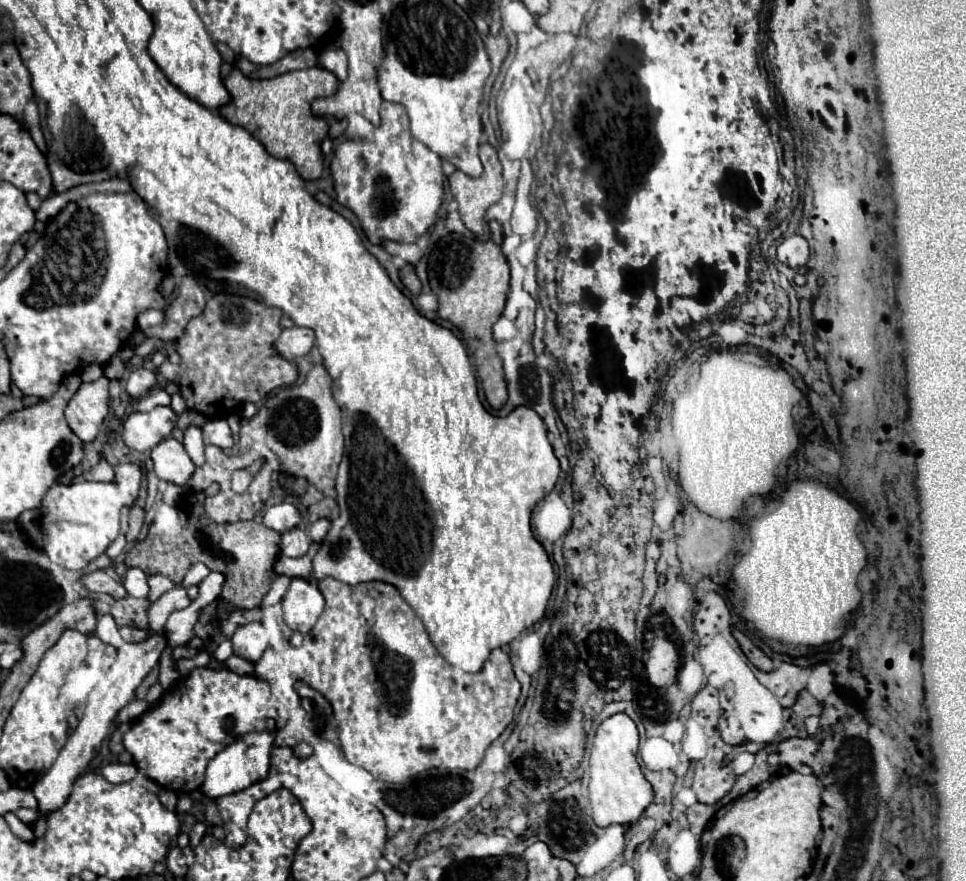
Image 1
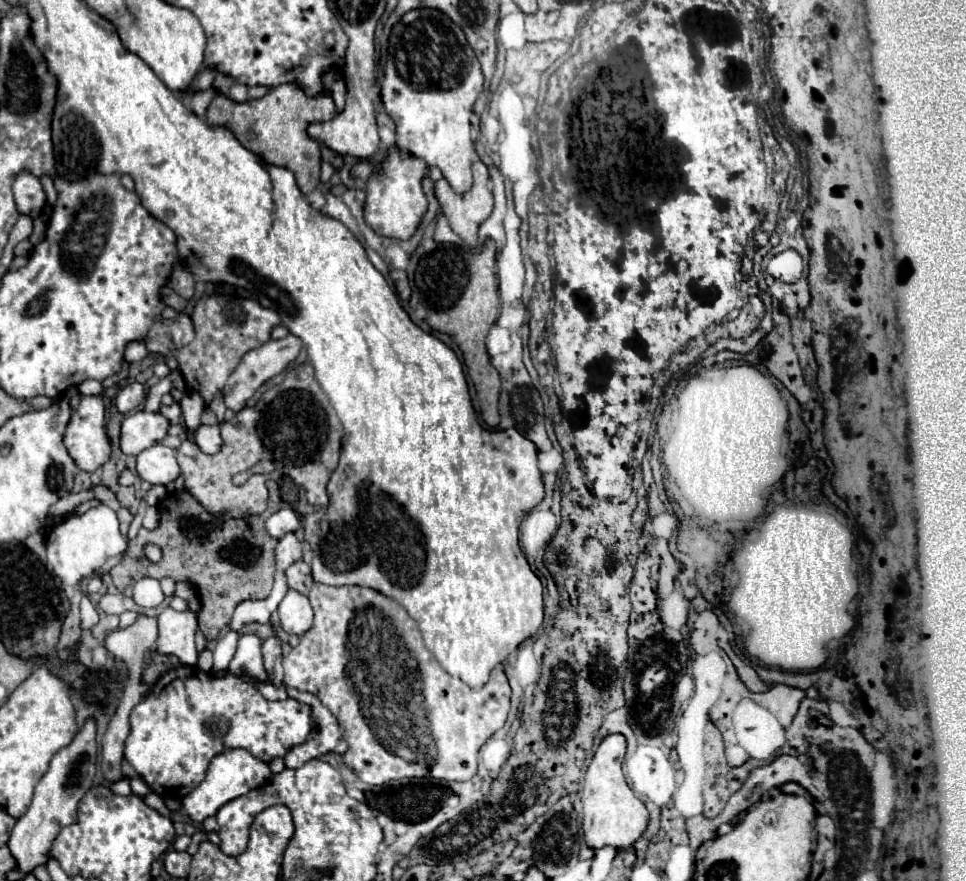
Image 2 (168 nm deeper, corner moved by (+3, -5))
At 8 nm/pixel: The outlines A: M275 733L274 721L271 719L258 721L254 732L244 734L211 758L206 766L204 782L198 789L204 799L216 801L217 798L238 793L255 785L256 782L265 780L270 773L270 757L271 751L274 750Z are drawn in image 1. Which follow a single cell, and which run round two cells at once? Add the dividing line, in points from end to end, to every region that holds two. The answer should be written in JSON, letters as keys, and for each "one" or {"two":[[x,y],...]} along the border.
{"A":"one"}

